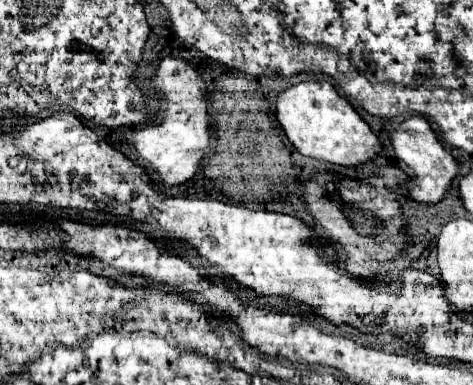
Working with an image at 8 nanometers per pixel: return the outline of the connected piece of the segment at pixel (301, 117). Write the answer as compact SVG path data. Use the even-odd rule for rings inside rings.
M304 81L278 95L276 117L288 141L306 157L356 169L382 153L382 143L354 107L326 81Z

